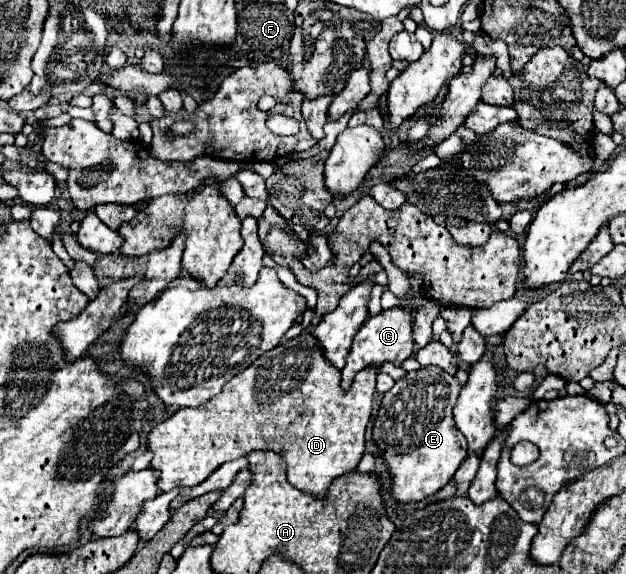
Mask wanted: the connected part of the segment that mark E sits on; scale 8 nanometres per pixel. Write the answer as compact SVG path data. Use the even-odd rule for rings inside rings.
M429 365L409 371L391 391L383 395L383 403L373 425L373 439L383 453L393 477L393 497L397 501L421 501L445 487L461 461L467 457L467 441L455 427L453 407L467 377L445 375L439 367Z

